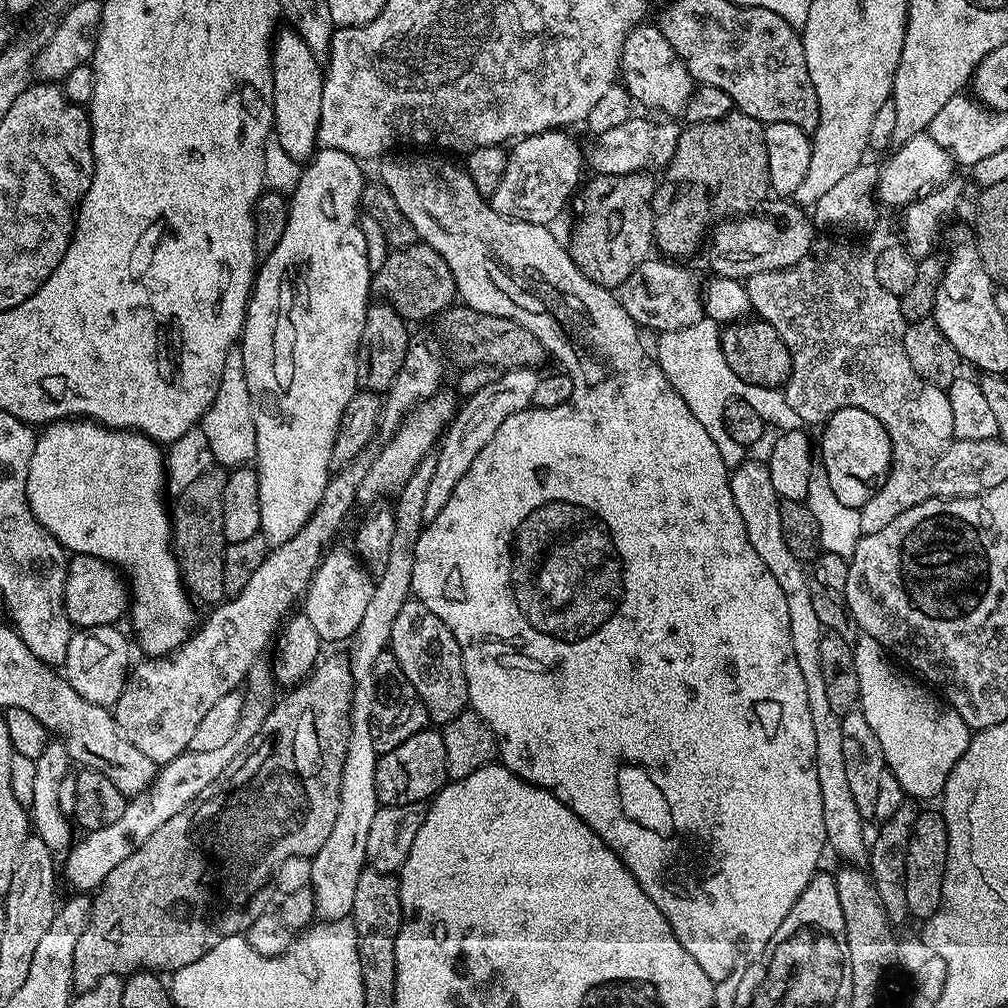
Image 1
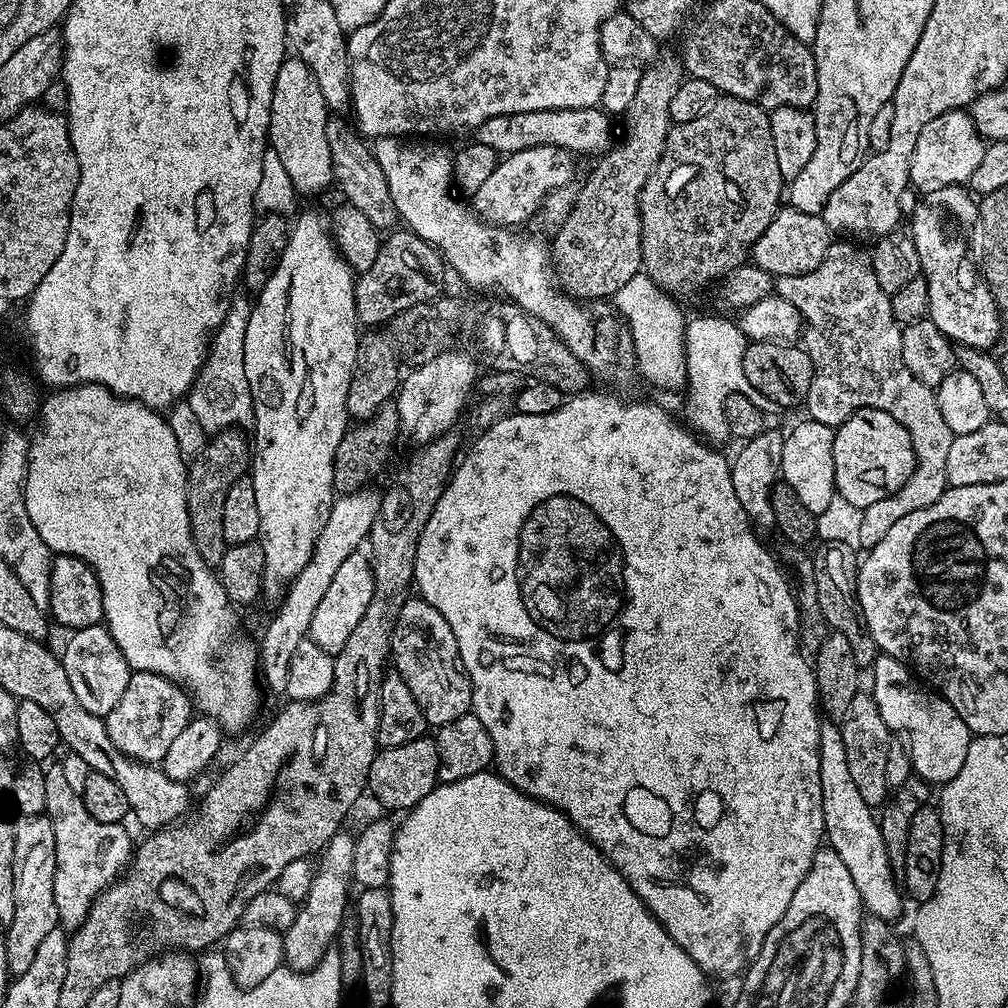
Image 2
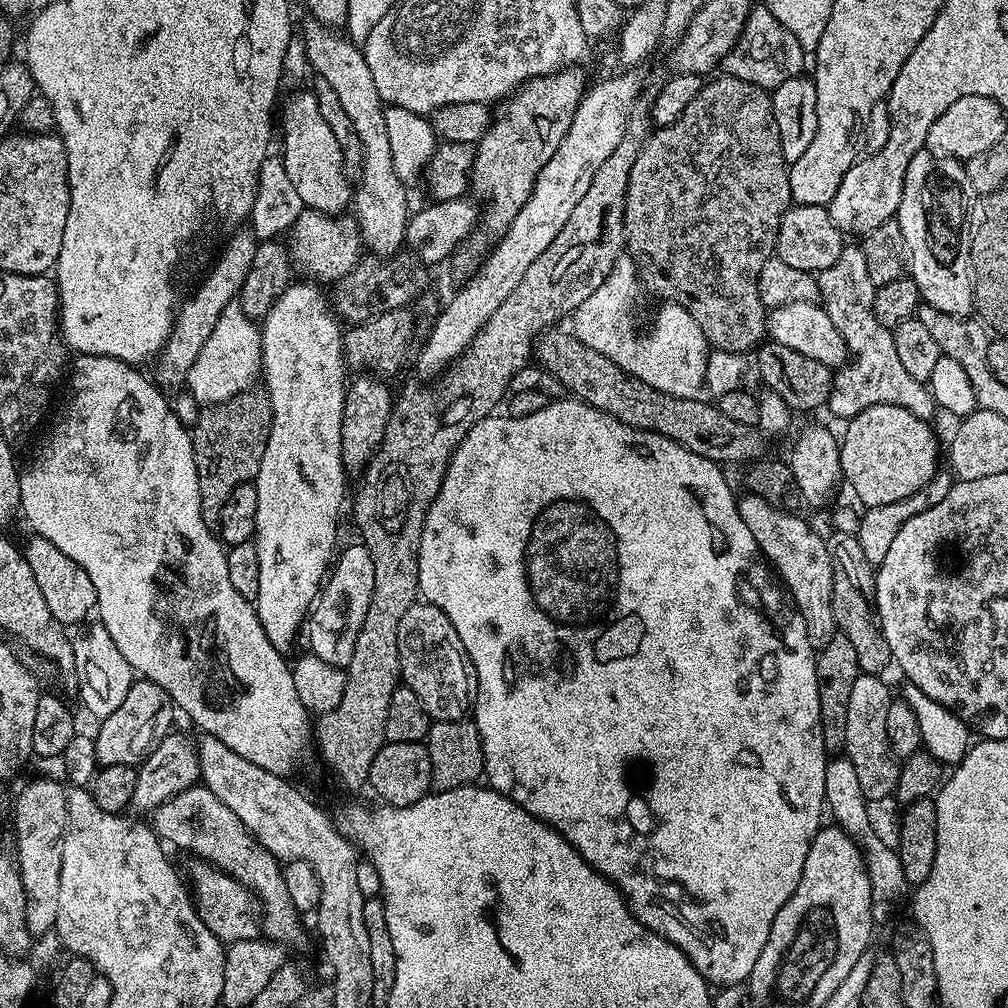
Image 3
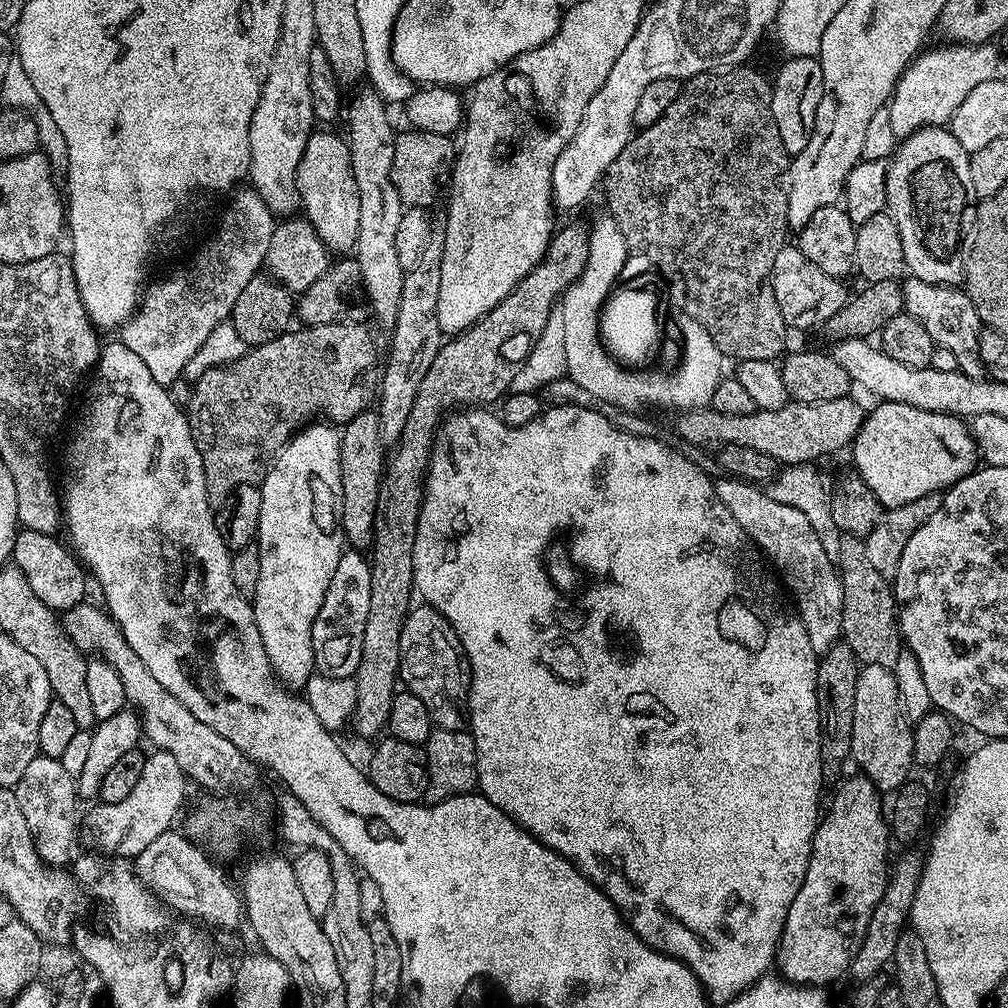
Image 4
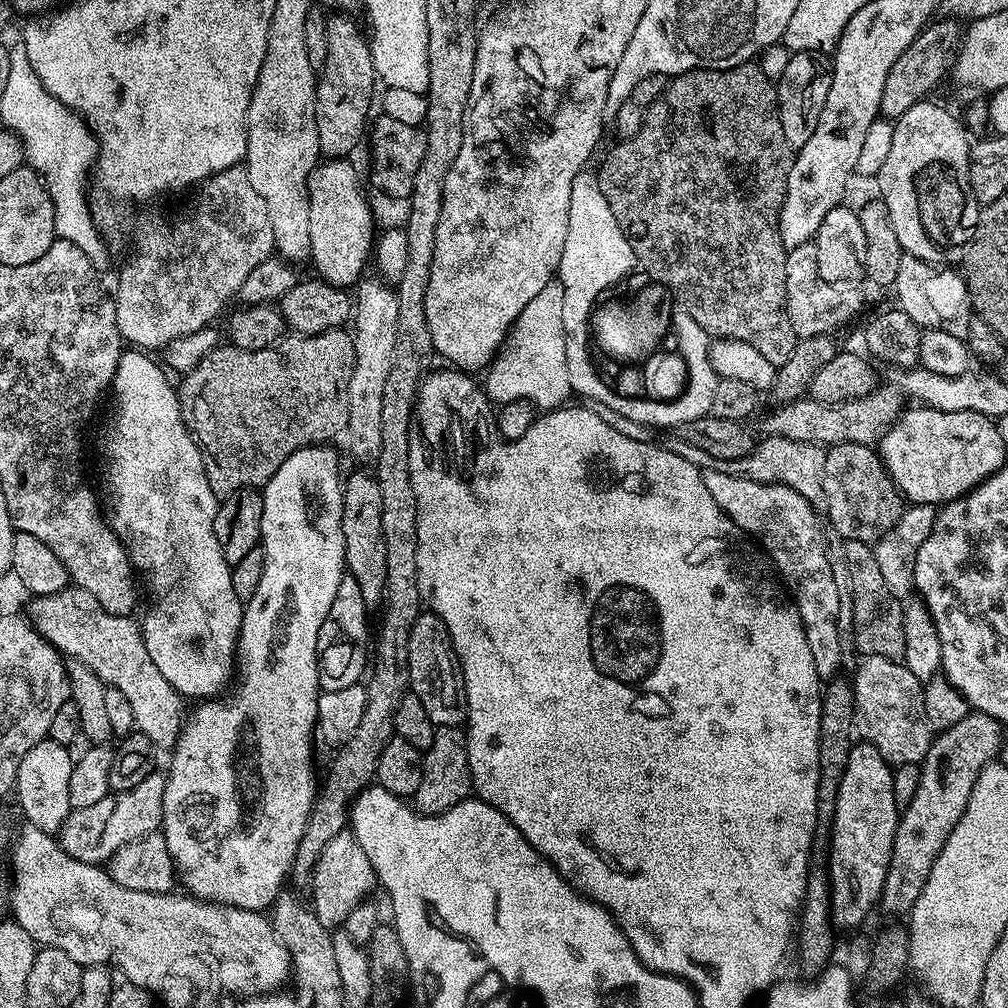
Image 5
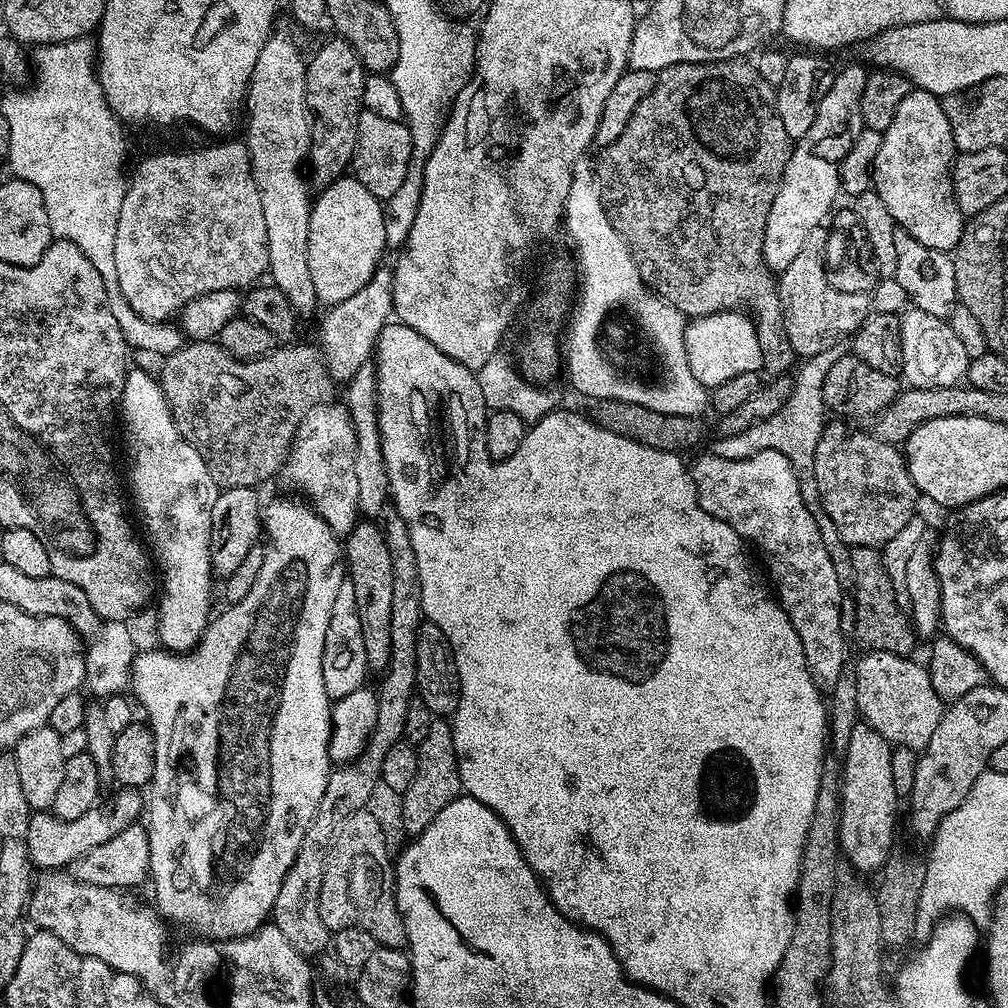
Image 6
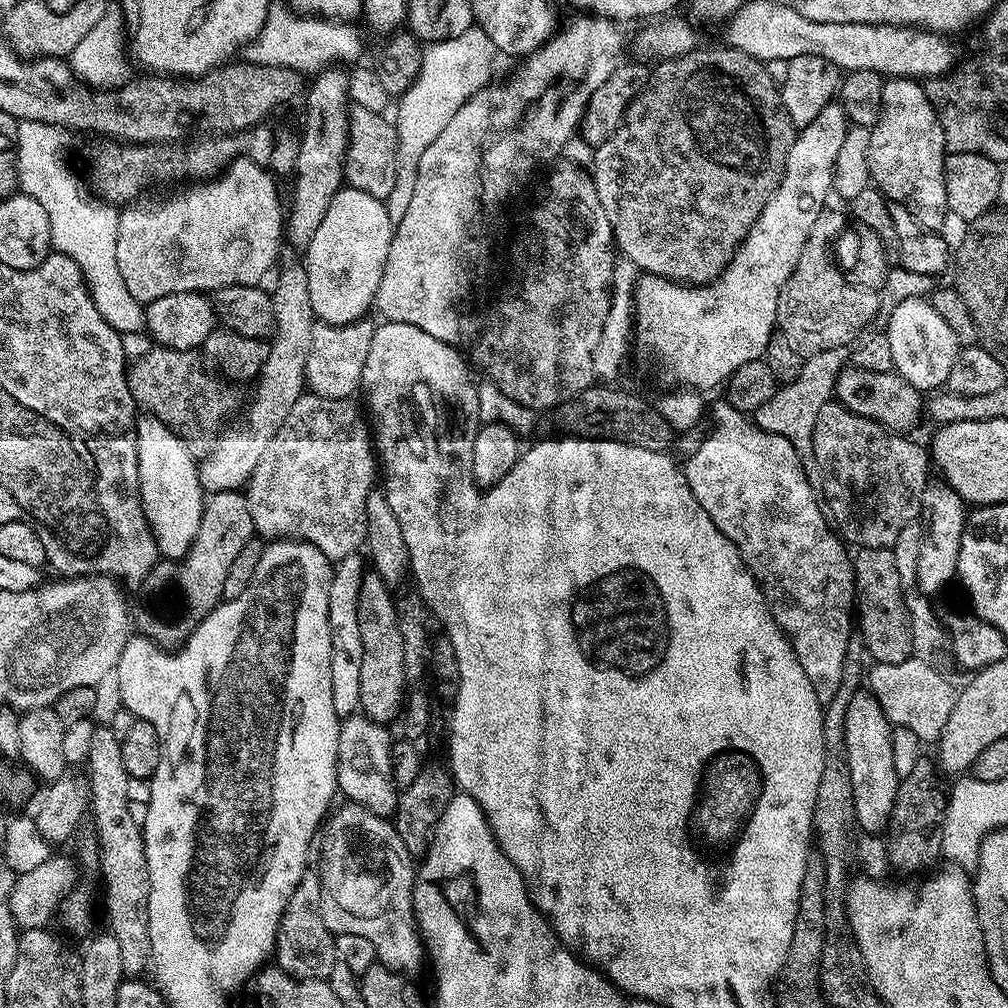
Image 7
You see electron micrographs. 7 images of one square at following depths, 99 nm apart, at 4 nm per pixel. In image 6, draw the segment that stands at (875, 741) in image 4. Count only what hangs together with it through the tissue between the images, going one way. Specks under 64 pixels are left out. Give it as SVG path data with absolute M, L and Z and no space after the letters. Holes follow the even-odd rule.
M871 650L855 661L858 682L858 708L863 723L869 724L893 746L922 750L930 742L938 722L944 716L945 701L940 699L930 682L930 674L916 658L895 656Z

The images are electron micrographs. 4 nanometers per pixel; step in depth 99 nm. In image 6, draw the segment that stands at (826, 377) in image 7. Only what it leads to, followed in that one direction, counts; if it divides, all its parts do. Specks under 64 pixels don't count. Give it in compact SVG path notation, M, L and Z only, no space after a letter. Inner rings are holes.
M843 339L834 346L807 357L799 365L800 370L798 368L795 371L789 397L786 398L785 404L776 414L750 426L748 430L744 430L736 437L717 439L715 441L716 448L714 448L715 455L733 458L752 456L762 450L778 450L778 454L786 454L786 458L790 458L790 462L796 468L796 476L800 479L800 489L804 495L804 501L810 514L814 514L814 522L820 528L822 542L826 542L826 554L830 554L830 558L834 562L834 571L838 574L840 591L844 593L840 598L840 629L846 638L855 637L856 634L856 600L850 594L854 590L854 562L849 544L842 538L842 534L838 534L838 526L834 526L834 522L830 522L830 514L826 514L826 506L822 506L820 501L818 482L814 478L814 454L818 450L818 438L822 438L822 430L826 423L826 417L824 417L826 409L822 394L826 374L830 374L830 369L834 366L834 362L838 362L838 358L849 355L849 352L849 341Z

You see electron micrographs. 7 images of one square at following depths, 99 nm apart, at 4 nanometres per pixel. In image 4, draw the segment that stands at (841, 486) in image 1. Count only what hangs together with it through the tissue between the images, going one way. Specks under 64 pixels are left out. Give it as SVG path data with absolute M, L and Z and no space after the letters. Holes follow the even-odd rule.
M885 400L875 405L873 412L864 417L864 425L852 439L850 453L856 463L855 473L861 476L866 486L878 498L881 509L906 506L926 494L947 490L962 478L966 478L978 467L978 449L972 437L971 427L961 417L950 416L946 412L918 410L918 406L906 406Z

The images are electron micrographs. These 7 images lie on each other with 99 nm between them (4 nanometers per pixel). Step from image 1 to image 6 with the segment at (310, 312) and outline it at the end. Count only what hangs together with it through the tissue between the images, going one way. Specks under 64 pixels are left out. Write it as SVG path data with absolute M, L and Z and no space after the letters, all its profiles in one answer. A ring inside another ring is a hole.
M276 500L269 508L267 505L263 509L262 528L267 540L262 571L258 573L250 594L246 594L242 602L225 607L225 612L209 623L208 629L191 652L177 654L167 650L141 651L138 656L139 663L144 663L144 677L140 680L144 688L137 690L134 700L139 707L140 704L144 707L144 712L148 715L146 720L156 743L154 774L152 783L146 788L150 885L156 891L154 904L165 921L173 925L181 924L193 932L193 937L207 941L226 941L249 936L266 924L272 915L274 898L278 898L278 890L282 890L282 878L286 878L286 872L290 870L290 866L294 866L294 854L298 854L298 846L302 846L306 826L310 826L314 810L318 810L318 802L322 802L322 794L328 781L328 743L332 733L333 701L326 694L326 682L322 682L322 646L326 646L330 610L334 610L338 586L342 586L346 578L346 565L341 541L332 533L328 523L315 508L296 500Z

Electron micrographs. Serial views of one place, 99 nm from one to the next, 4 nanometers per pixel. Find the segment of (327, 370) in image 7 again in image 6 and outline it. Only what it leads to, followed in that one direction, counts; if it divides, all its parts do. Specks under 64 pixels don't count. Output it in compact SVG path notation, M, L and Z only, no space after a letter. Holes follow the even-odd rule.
M388 266L377 268L376 273L370 278L370 282L366 286L362 286L362 290L358 290L358 294L353 294L352 297L346 298L346 302L331 305L325 312L328 313L325 314L324 321L320 324L318 347L324 354L328 373L331 374L333 381L350 381L354 378L354 374L358 374L358 370L362 370L362 366L370 362L376 348L377 338L382 334L384 327L393 319L392 268Z

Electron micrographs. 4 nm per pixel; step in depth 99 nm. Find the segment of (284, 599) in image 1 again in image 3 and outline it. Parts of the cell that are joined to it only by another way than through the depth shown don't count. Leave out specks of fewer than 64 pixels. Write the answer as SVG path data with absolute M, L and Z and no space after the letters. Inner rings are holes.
M143 678L133 679L130 690L126 694L125 700L122 701L122 706L118 706L118 710L114 710L114 714L103 717L99 721L100 729L94 732L97 765L139 765L157 739L156 719L160 716L160 707L163 704L166 704L166 697L158 685Z

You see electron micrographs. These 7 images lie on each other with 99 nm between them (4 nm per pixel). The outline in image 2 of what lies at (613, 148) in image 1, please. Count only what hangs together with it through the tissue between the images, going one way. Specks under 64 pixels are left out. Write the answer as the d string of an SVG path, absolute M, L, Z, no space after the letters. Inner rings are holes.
M567 108L566 110L546 110L526 114L508 114L490 118L481 128L475 129L477 144L489 144L498 154L530 150L534 146L558 146L567 152L588 156L591 152L604 154L612 148L612 124L609 113L595 108Z

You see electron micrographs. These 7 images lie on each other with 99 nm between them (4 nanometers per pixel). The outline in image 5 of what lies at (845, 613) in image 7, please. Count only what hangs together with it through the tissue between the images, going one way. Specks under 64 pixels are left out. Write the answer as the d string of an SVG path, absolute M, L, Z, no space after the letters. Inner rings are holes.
M715 466L704 472L704 482L706 490L710 490L714 497L714 502L718 502L720 509L763 549L773 569L782 577L783 587L790 593L802 618L806 642L810 642L810 655L814 658L814 670L821 681L833 679L841 671L842 654L842 645L838 642L838 586L834 586L834 574L830 574L830 562L826 558L821 517L816 515L810 502L802 498L802 494L798 494L798 490L790 490L781 483L760 484L756 480L747 480L744 476L734 478L730 474L722 474Z

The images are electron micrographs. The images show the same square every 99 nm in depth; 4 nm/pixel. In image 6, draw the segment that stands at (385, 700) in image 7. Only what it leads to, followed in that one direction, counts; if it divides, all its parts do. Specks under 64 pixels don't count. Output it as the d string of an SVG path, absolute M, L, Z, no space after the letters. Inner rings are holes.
M368 518L361 519L343 541L342 555L346 579L354 586L354 606L358 610L358 626L362 630L362 643L366 646L368 666L373 673L380 674L390 662L390 605L394 591L394 562L390 558L390 550L386 550L386 538L381 525Z

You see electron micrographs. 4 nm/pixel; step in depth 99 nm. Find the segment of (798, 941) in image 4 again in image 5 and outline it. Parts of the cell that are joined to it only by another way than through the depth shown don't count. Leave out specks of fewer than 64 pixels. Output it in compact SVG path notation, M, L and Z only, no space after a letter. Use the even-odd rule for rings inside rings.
M867 742L853 743L850 750L850 758L846 758L846 770L842 774L842 786L838 786L838 802L834 810L834 818L832 819L832 834L827 841L828 847L828 864L826 863L826 871L828 873L828 886L832 890L832 923L837 929L840 928L856 928L880 903L880 895L884 892L884 883L886 882L886 870L890 866L890 854L894 846L894 834L896 827L900 821L900 812L894 802L894 782L892 781L893 765L886 762L886 758L882 758L882 754L878 754L878 750L873 744Z

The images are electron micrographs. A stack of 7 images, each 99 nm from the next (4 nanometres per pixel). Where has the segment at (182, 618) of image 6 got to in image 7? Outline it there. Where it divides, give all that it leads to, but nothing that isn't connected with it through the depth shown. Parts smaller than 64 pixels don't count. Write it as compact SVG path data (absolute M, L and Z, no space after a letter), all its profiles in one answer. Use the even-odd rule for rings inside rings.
M144 414L136 421L138 446L138 478L140 479L140 505L152 527L161 557L179 561L188 551L198 534L202 522L206 493L200 484L197 457L192 457L185 444L156 416Z

